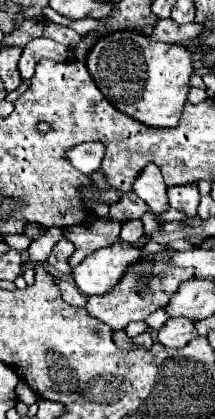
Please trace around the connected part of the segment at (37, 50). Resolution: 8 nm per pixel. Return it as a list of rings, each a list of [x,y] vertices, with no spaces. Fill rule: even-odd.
[[[36,38],[32,42],[28,42],[22,50],[18,62],[18,69],[23,80],[30,80],[35,72],[35,67],[42,58],[50,58],[50,60],[72,60],[74,58],[74,50],[72,46],[64,46],[60,42],[54,42],[50,38]]]

